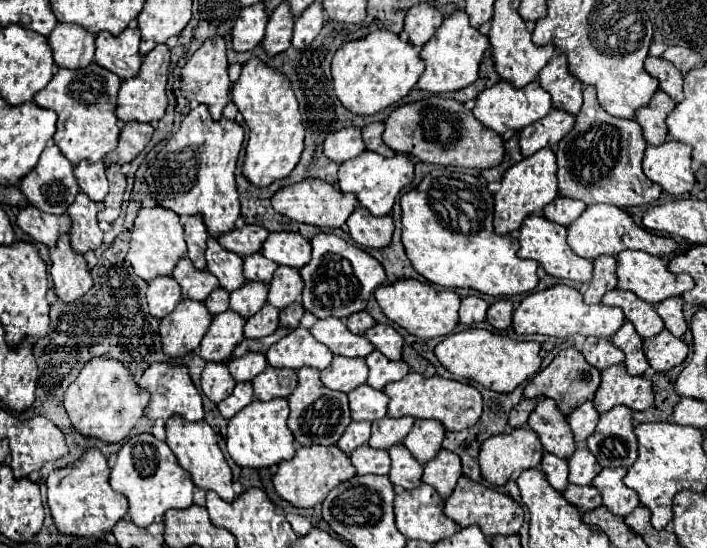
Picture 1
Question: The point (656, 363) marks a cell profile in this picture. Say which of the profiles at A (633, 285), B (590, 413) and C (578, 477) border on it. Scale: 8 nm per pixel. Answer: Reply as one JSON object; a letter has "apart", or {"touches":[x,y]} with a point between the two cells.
{"A":"apart","B":"apart","C":"apart"}

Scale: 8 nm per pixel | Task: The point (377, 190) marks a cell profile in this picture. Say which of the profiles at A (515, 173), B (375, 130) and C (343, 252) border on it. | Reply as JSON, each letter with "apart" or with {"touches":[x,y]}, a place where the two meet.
{"A":"apart","B":{"touches":[380,154]},"C":"apart"}

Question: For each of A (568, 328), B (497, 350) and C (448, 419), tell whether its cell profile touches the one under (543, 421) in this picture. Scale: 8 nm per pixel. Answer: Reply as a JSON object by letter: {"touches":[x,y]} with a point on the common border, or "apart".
{"A":"apart","B":"apart","C":"apart"}

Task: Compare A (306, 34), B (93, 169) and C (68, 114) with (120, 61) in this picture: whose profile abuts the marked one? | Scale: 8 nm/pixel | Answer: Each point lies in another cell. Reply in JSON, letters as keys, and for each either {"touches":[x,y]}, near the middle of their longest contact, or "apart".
{"A":"apart","B":"apart","C":{"touches":[107,70]}}

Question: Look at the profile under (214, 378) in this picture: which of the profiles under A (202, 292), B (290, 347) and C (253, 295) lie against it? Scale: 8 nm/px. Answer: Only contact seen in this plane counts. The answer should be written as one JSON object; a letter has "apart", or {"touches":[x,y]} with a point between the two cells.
{"A":"apart","B":"apart","C":"apart"}

